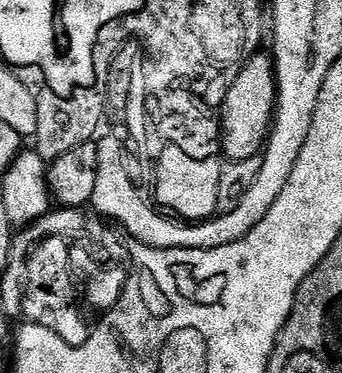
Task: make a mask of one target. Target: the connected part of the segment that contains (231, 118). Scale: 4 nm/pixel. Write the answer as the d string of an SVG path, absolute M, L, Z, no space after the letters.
M257 53L239 71L228 87L227 97L220 109L221 152L229 161L246 160L261 154L265 148L275 118L276 64L271 54Z

